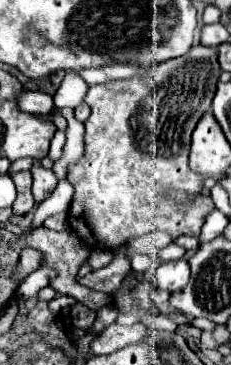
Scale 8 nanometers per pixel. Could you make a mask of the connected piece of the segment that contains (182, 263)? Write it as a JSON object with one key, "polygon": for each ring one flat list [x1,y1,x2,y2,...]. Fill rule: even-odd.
{"polygon":[[185,259,161,263,155,269,155,279,157,285,169,293,181,291,189,281,189,263]]}

